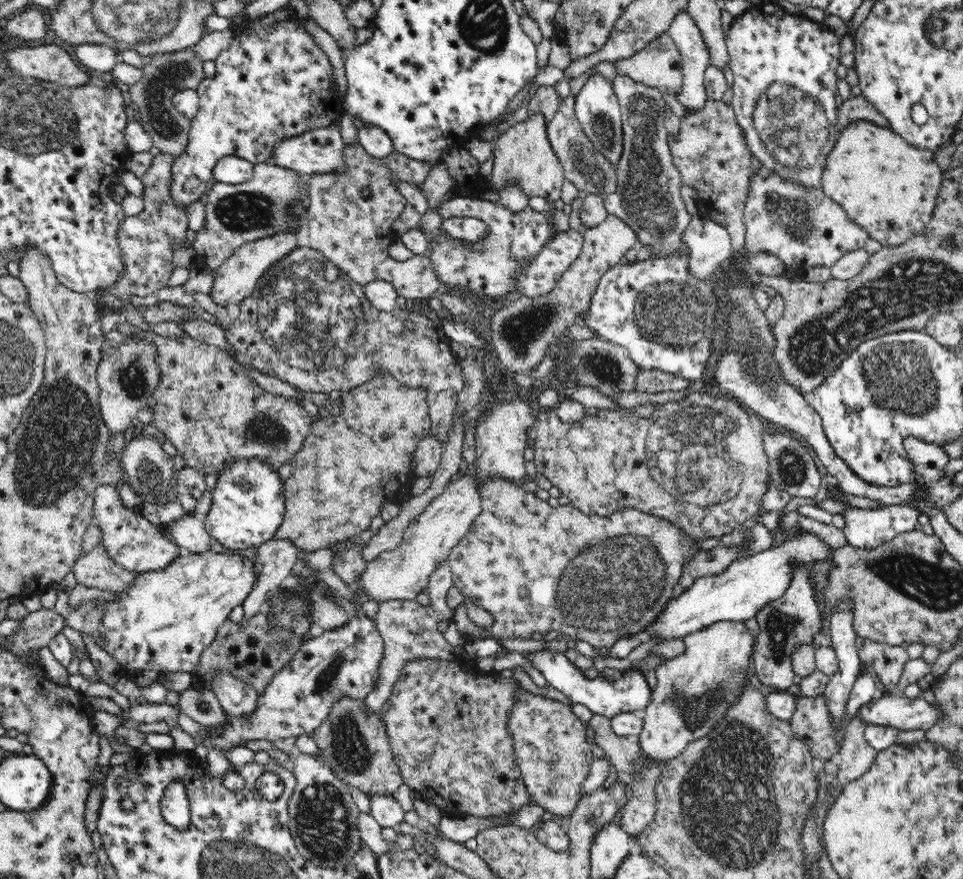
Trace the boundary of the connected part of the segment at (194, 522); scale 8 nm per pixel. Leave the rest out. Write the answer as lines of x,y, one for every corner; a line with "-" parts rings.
193,513
187,514
168,527
171,528
172,541
184,553
202,554
211,550
211,542
214,538
205,529
205,523
197,520

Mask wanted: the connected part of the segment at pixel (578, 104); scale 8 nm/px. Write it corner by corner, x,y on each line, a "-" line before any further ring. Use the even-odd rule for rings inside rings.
599,72
588,76
588,80
584,80
584,86
575,96
575,115
595,149
616,165
623,150
623,127
621,126
623,117
612,81

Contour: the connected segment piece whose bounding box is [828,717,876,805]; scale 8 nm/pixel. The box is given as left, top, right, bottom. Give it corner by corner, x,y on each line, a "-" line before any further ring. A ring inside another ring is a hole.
854,717
848,725
844,740
835,757
840,771
835,783
828,786
830,805
834,803
834,799
840,794
844,784
860,778
874,764
876,749
872,748
870,743
866,743
865,728
866,725
862,723
860,717

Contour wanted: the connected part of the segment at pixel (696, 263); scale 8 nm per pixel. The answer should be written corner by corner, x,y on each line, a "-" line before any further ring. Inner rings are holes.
692,214
690,222
680,232
682,243
689,251
689,268
696,278
715,274
734,256
729,232
712,220

